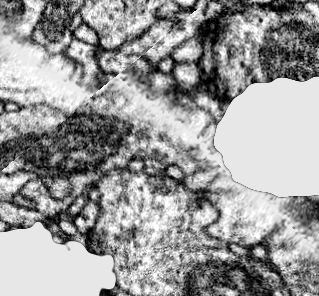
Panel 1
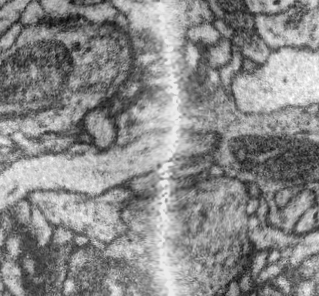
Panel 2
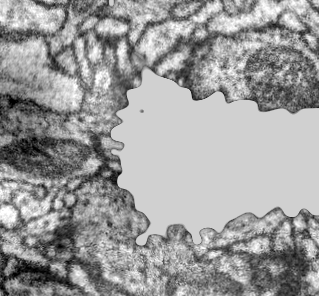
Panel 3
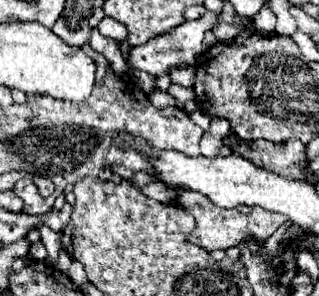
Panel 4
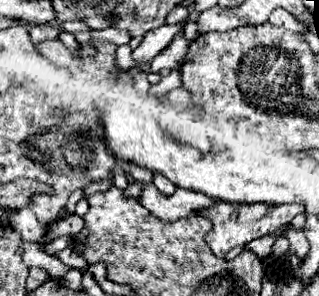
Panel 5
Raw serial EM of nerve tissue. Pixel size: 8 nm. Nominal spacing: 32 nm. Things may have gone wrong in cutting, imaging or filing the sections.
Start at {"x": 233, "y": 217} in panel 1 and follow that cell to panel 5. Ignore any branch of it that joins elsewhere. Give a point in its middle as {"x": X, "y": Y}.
{"x": 232, "y": 226}

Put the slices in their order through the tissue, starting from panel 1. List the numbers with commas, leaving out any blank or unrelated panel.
1, 4, 2, 3, 5

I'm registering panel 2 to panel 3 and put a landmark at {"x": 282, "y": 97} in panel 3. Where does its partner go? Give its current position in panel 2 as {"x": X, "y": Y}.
{"x": 30, "y": 98}

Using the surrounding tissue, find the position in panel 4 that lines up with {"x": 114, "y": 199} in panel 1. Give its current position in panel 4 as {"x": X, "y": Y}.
{"x": 86, "y": 203}

